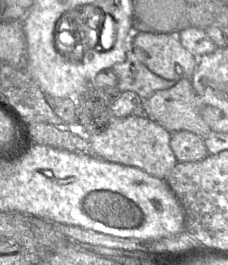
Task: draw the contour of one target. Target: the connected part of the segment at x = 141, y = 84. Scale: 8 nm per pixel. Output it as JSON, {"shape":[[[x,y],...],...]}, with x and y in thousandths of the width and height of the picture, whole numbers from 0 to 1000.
{"shape":[[[583,98],[570,106],[548,143],[553,226],[504,242],[487,260],[518,291],[513,328],[531,347],[579,343],[645,377],[689,343],[759,328],[772,309],[689,287],[601,219],[583,155],[610,121]]]}

